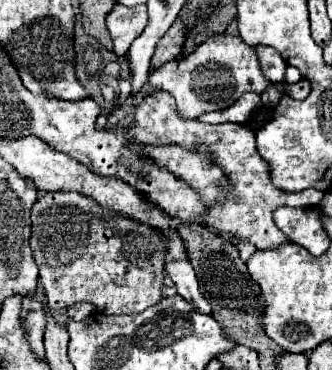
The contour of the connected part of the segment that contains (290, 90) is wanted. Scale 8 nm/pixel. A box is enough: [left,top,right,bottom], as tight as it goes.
[286,78,311,100]

